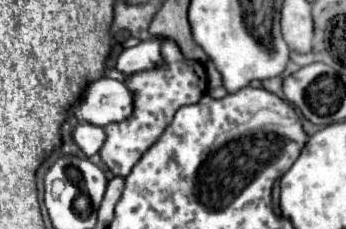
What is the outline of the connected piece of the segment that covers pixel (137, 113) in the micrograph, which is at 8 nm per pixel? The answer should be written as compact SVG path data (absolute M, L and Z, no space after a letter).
M166 40L162 46L162 56L168 64L168 70L146 70L136 72L126 80L126 86L136 94L134 114L118 124L106 126L106 142L100 150L102 160L116 176L128 176L132 166L140 160L140 156L160 138L164 128L172 122L174 112L184 104L196 104L200 96L206 92L206 74L204 68L190 66L178 46L172 40Z

